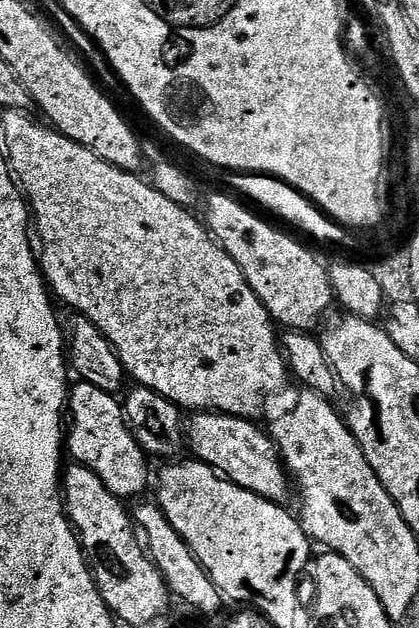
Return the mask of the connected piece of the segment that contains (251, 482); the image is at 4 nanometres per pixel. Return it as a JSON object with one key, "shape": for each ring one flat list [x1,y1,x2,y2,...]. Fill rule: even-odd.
{"shape":[[197,413,194,419,187,423,187,447,193,450,198,460,212,467,218,475,230,479,235,485,247,489,264,499,270,499,272,503,284,504,285,498,291,495,291,476,286,468,285,461,277,450,277,444,268,434,265,435,256,427,256,422,236,415,223,415,220,413]]}

